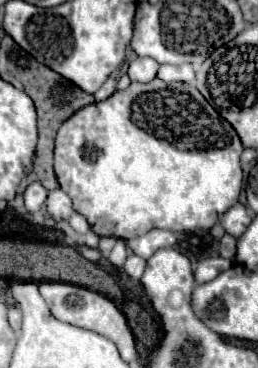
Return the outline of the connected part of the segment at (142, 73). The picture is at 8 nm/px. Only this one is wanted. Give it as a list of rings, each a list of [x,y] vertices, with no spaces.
[[[135,58],[129,64],[127,74],[135,82],[151,82],[157,76],[157,70],[159,70],[159,64],[153,58]]]

